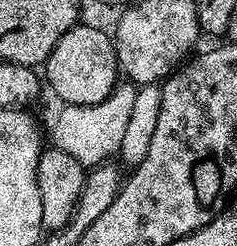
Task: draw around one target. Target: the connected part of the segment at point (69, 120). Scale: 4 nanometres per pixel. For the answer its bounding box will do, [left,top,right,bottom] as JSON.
[53,83,138,167]

